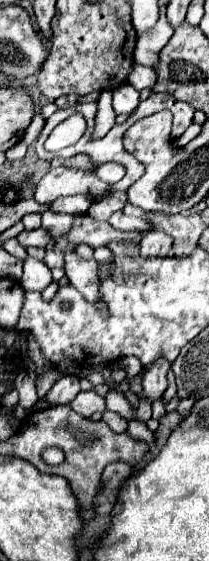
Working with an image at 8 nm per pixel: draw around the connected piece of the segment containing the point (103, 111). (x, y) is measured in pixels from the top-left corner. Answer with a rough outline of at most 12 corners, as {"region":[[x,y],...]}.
{"region":[[102,92],[98,100],[94,138],[106,136],[114,126],[110,92]]}

